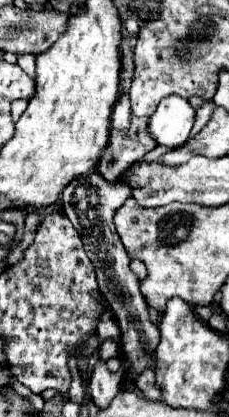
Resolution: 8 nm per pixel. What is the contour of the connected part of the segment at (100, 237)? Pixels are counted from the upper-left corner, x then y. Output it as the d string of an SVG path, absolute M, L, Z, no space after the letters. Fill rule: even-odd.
M91 172L85 178L79 178L79 184L75 188L75 182L67 184L67 188L61 194L63 210L71 224L77 228L85 252L89 260L95 266L97 272L97 284L101 290L101 296L107 304L107 308L113 312L119 328L121 328L121 350L131 362L131 378L135 378L143 368L153 368L153 352L159 344L159 328L149 322L147 304L143 300L143 294L139 290L137 276L129 270L129 258L123 250L123 244L115 232L113 226L113 214L115 210L131 196L129 188L125 184L115 184L99 176L99 172Z

